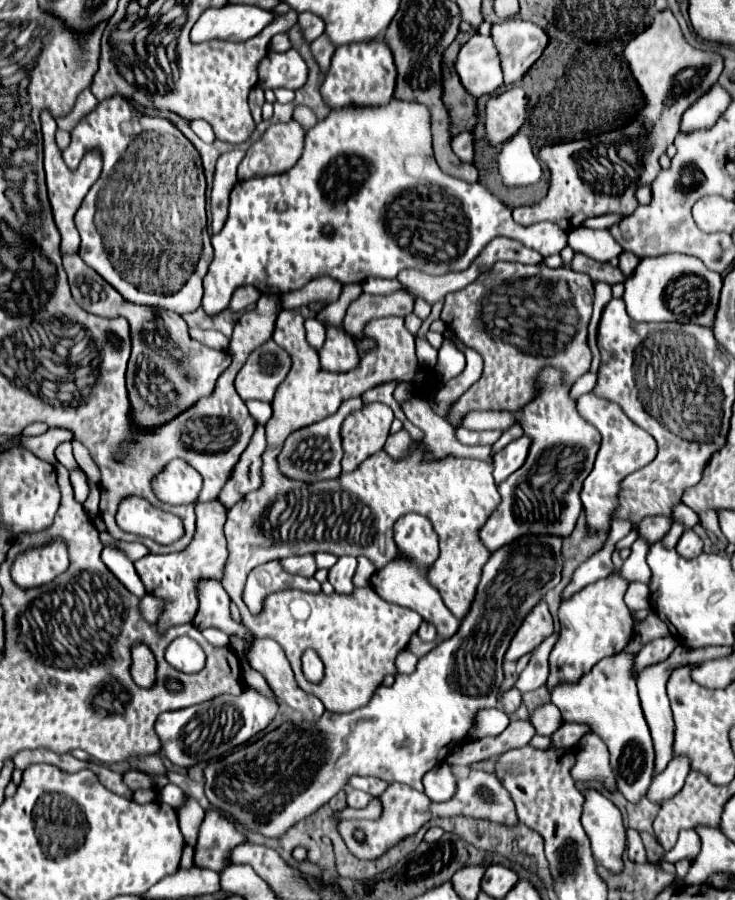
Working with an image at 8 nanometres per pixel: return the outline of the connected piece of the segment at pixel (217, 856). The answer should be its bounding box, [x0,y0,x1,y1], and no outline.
[194,809,246,873]

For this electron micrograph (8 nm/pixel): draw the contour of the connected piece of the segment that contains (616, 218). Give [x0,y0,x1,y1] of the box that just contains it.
[582,215,624,229]

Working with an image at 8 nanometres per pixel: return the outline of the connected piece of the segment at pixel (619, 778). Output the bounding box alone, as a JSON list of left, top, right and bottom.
[552,653,654,803]

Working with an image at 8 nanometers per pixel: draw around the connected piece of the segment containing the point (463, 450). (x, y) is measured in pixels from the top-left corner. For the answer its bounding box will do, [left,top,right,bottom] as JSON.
[400,397,490,459]

